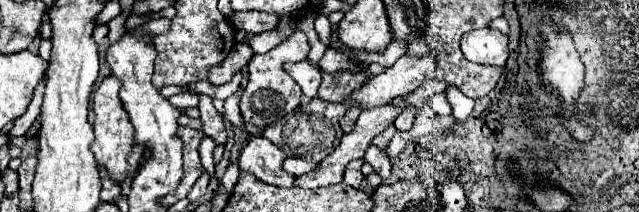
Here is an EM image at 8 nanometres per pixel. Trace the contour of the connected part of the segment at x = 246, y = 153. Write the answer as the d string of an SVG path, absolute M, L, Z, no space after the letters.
M251 136L249 144L241 152L239 170L253 174L257 180L271 186L293 186L293 176L281 170L285 152L263 136Z

